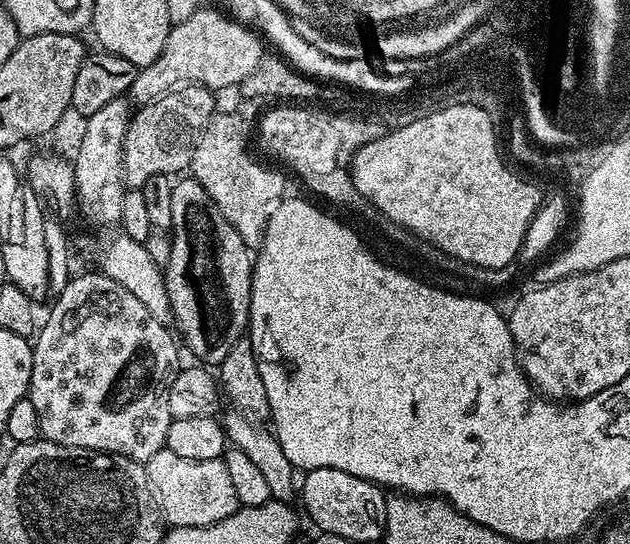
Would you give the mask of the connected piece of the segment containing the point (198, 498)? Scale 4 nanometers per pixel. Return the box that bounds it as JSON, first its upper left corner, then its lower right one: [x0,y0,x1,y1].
[145,449,239,528]

